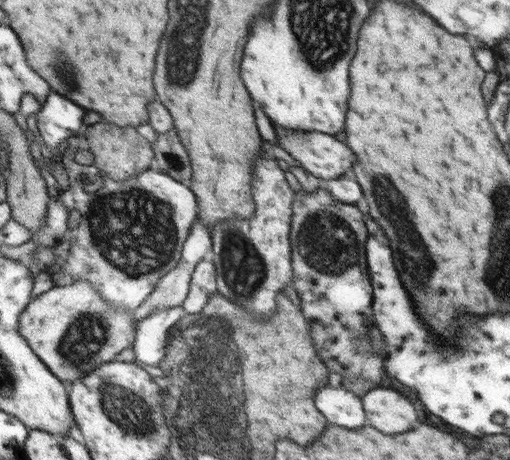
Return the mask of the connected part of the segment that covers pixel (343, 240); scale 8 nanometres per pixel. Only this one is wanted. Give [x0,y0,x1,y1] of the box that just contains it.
[289,187,385,382]

